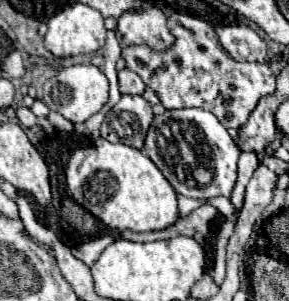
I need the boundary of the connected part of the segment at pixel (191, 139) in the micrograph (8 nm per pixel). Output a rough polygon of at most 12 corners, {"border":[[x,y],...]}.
{"border":[[211,112],[155,116],[143,150],[177,194],[231,196],[241,150]]}

